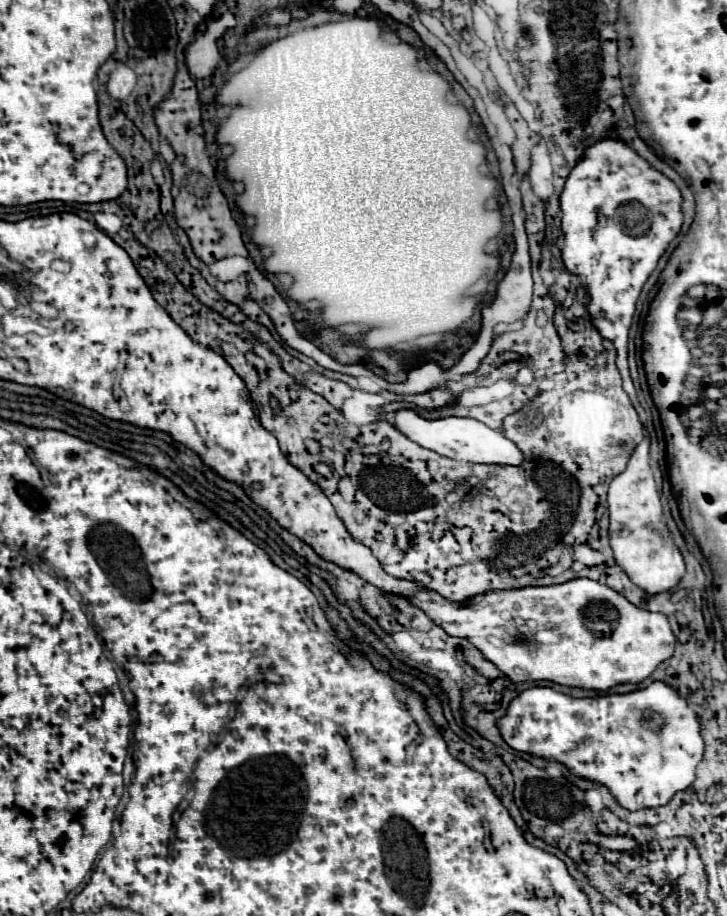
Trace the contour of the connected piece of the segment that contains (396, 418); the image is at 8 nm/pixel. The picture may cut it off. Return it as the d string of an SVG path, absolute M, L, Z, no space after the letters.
M399 409L393 413L393 427L413 443L431 449L443 457L469 463L499 463L499 465L521 465L523 455L515 443L511 443L501 431L495 431L469 417L441 417L423 419L413 409Z

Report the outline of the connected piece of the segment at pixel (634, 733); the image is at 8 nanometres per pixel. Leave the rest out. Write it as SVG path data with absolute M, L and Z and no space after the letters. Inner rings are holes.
M653 681L649 687L637 689L633 693L613 693L593 699L575 699L555 689L531 687L511 701L507 715L497 721L497 727L505 743L515 751L555 759L567 765L575 775L609 787L619 805L629 811L665 805L677 791L689 789L695 781L695 771L705 749L701 717L689 707L687 699L679 695L679 691L663 681Z

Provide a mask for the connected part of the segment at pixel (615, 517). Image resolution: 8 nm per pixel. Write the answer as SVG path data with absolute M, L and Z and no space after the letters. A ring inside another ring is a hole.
M641 443L627 469L617 475L609 485L609 543L615 553L617 565L629 579L647 593L673 589L685 573L685 561L677 549L669 527L663 523L660 493L657 491L657 465L649 464L649 443Z

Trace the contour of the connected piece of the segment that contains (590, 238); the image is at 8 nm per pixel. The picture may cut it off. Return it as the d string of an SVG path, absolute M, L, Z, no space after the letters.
M609 137L591 143L583 151L583 157L569 173L565 189L561 193L561 229L565 235L565 247L561 251L563 263L569 273L585 279L585 307L597 331L615 345L617 367L623 377L623 389L637 409L641 407L627 367L627 333L641 287L657 267L657 261L667 249L667 245L677 237L681 229L681 201L681 191L669 177L661 175L661 171L657 171L655 167L649 167L649 161L641 159L641 155L637 155L637 151L629 147L629 143L621 143L621 139Z

